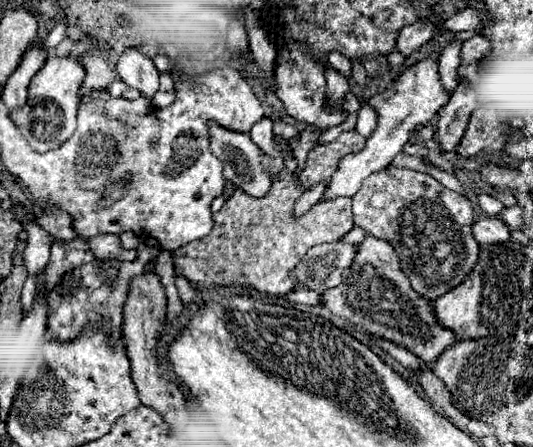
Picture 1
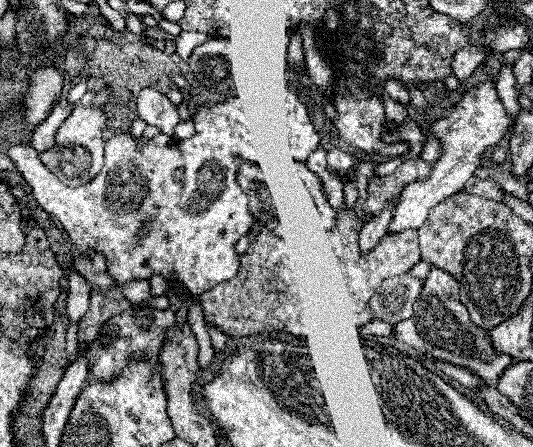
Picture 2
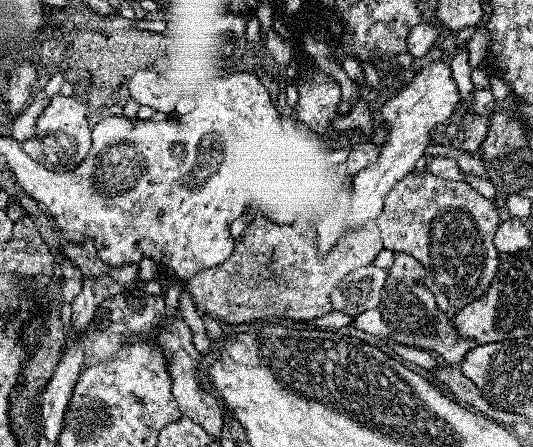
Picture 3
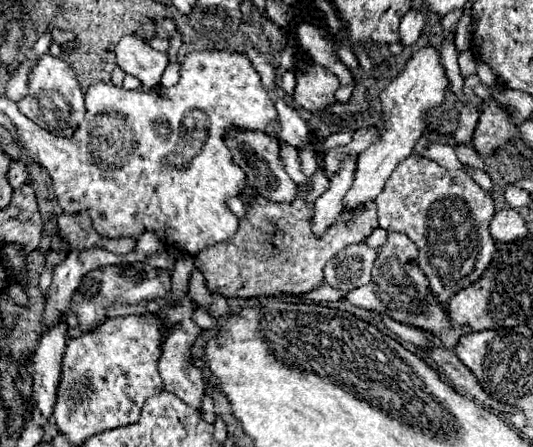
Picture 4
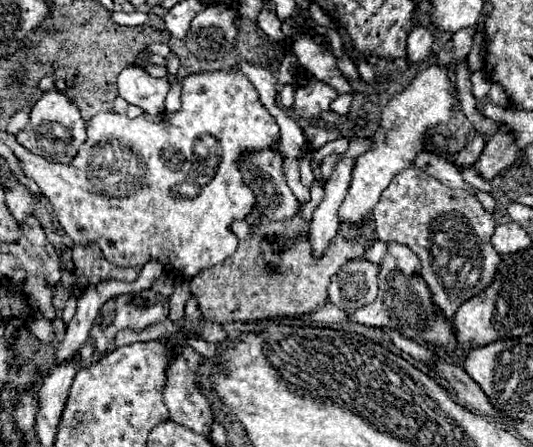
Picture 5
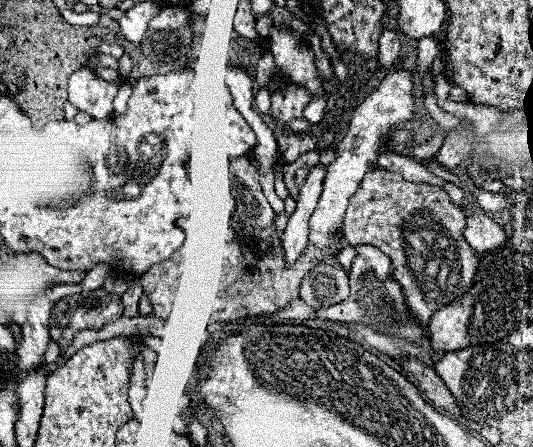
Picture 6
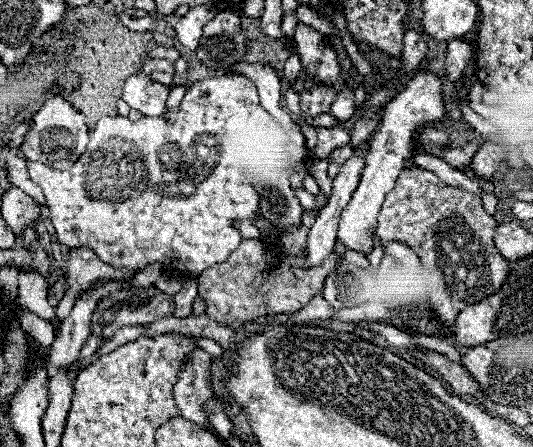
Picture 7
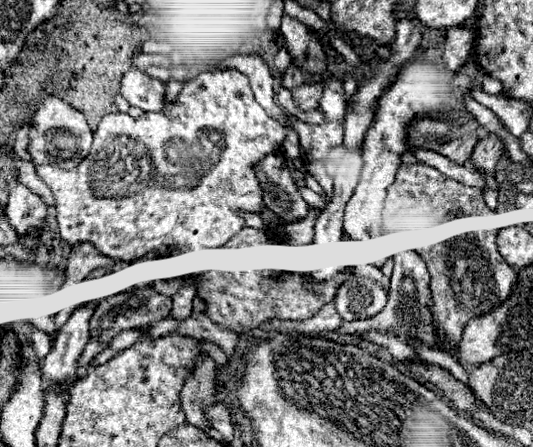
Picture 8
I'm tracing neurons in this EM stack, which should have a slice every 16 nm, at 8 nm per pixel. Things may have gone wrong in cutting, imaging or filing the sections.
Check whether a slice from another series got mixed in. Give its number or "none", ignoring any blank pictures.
none

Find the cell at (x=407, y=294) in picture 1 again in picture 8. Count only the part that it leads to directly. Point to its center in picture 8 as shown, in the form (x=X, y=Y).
(x=407, y=311)

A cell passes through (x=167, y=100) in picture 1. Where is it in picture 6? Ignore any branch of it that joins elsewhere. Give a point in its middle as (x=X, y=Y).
(x=121, y=103)

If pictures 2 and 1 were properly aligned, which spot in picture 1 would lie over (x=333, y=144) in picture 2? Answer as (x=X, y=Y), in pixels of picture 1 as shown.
(x=278, y=116)

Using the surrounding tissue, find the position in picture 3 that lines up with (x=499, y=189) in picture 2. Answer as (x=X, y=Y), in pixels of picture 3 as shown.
(x=453, y=166)

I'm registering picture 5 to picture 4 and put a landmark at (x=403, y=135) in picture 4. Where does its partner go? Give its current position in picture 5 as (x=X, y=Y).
(x=402, y=148)

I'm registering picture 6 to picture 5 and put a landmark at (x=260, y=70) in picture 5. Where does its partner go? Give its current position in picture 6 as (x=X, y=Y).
(x=236, y=72)

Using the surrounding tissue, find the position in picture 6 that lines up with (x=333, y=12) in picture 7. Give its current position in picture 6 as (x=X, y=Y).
(x=312, y=13)

